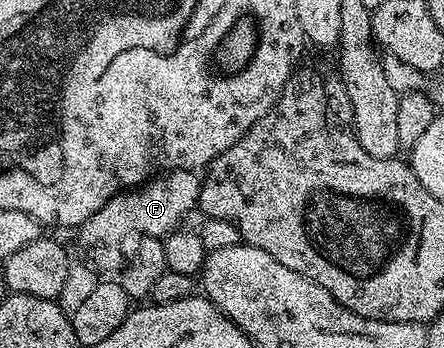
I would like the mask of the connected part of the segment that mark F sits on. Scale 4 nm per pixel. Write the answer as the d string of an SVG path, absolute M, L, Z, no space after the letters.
M174 169L152 177L134 189L117 193L87 222L81 224L77 232L81 246L88 248L94 242L115 241L117 237L127 240L133 234L163 238L184 221L182 218L192 207L195 208L198 205L200 192L200 177L190 169Z

